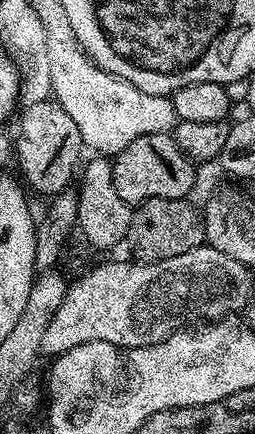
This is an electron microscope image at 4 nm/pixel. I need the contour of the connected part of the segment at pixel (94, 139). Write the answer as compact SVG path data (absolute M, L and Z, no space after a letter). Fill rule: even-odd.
M59 50L59 66L55 66L55 81L49 84L50 89L55 92L53 94L54 101L58 102L60 108L66 112L69 116L69 120L73 120L73 124L77 124L77 132L79 133L79 142L82 145L87 145L89 149L96 150L96 155L114 156L124 150L129 144L133 144L133 140L137 140L141 136L149 136L150 134L162 134L170 131L174 127L177 119L175 117L175 109L171 104L170 97L162 96L160 94L150 94L149 92L141 92L133 84L129 84L124 78L116 78L114 74L111 74L108 70L102 70L99 66L96 66L86 54L80 50Z

